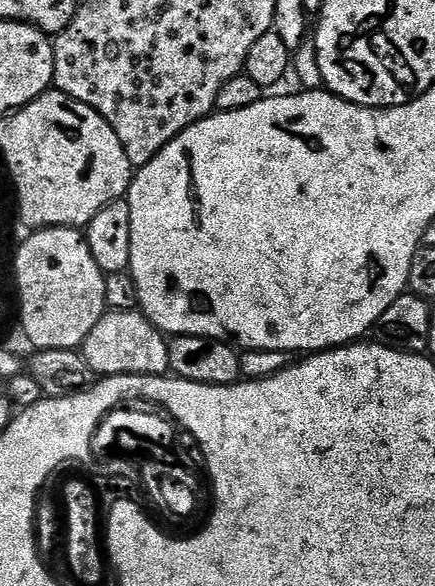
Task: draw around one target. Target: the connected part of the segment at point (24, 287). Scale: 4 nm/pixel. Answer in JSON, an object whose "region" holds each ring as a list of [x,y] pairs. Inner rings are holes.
{"region":[[[46,227],[34,230],[17,251],[17,295],[21,298],[21,327],[29,343],[38,352],[45,350],[77,351],[107,314],[105,272],[95,265],[89,242],[75,227]]]}

